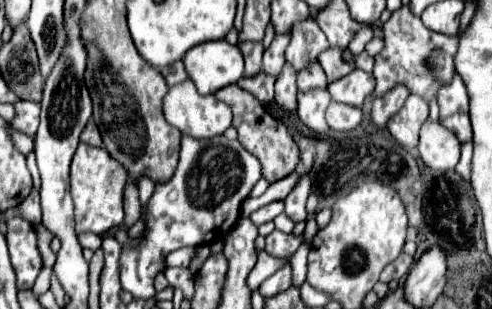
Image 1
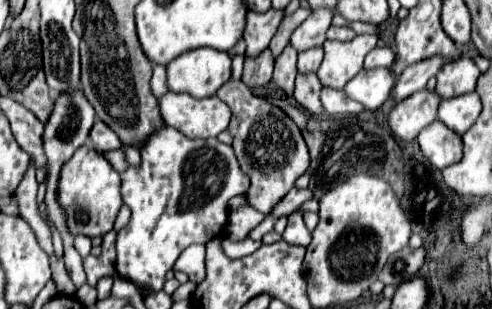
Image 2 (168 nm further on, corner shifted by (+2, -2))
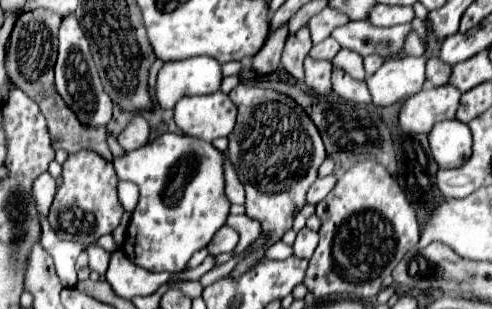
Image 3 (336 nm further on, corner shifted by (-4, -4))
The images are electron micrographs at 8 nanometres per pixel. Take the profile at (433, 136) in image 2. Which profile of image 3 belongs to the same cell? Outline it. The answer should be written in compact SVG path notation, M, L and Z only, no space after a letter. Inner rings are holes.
M458 120L438 122L432 128L428 140L434 160L442 168L458 168L470 158L472 134L470 128Z

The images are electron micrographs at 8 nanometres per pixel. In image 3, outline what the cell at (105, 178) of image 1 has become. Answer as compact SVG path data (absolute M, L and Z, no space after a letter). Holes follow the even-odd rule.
M92 150L68 154L66 162L62 164L62 184L58 186L48 214L48 222L58 238L92 244L100 236L110 234L120 224L120 218L124 214L124 208L116 194L116 184L118 178L114 176L112 162L104 160Z

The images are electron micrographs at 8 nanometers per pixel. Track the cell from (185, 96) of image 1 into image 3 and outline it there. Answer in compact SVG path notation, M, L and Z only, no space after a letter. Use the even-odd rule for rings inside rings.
M224 92L188 96L176 104L174 120L184 134L212 142L234 130L236 106Z

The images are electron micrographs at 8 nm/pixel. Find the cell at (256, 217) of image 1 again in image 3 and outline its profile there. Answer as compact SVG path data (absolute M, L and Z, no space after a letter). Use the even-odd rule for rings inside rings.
M330 174L330 176L326 176L326 178L318 178L318 180L312 184L310 192L308 192L308 204L318 204L320 200L324 200L334 186L336 186L336 176L334 176L334 174Z

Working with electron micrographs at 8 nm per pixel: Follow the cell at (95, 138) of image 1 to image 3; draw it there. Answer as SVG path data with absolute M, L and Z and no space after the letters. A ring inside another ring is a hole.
M134 114L132 122L124 128L124 132L118 136L118 144L128 152L144 146L150 136L150 122L142 114Z

